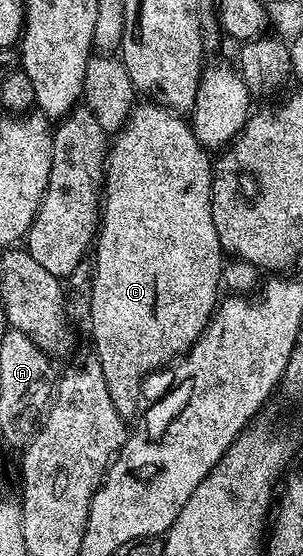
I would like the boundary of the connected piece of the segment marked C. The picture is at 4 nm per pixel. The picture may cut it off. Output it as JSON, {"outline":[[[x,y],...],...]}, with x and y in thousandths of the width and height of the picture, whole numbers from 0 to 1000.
{"outline":[[[462,185],[439,194],[432,207],[422,209],[422,219],[393,239],[380,241],[356,270],[343,338],[337,342],[330,408],[310,435],[310,462],[317,455],[317,466],[310,464],[300,471],[307,536],[297,543],[294,574],[304,613],[317,619],[310,638],[330,649],[337,674],[350,674],[350,698],[363,703],[363,718],[376,718],[376,732],[413,754],[436,754],[452,748],[455,737],[465,734],[462,698],[472,696],[488,671],[535,662],[551,649],[571,647],[568,651],[578,651],[584,646],[604,644],[607,637],[634,626],[634,619],[673,601],[677,588],[700,576],[703,563],[713,561],[719,536],[733,527],[729,484],[746,471],[743,457],[726,444],[719,415],[706,408],[706,387],[700,385],[700,300],[706,290],[690,270],[653,257],[630,223],[597,205],[578,203],[571,196],[554,196],[541,189],[475,187],[488,189]]]}

